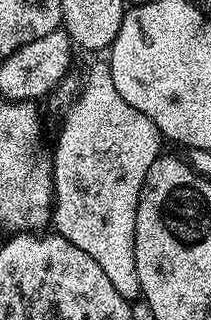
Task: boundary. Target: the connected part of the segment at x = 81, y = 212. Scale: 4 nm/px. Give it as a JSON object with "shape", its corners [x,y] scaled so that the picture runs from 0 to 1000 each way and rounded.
{"shape":[[[502,203],[455,209],[393,250],[379,300],[355,322],[318,338],[322,366],[303,378],[303,400],[265,441],[265,484],[242,488],[251,578],[261,584],[261,634],[246,641],[242,706],[261,731],[313,741],[346,766],[370,766],[483,838],[521,891],[578,916],[578,928],[611,941],[668,931],[654,841],[635,803],[635,716],[645,713],[645,669],[654,628],[673,603],[673,578],[692,566],[692,528],[768,481],[768,425],[730,378],[692,366],[692,353],[654,353],[635,328],[597,328],[578,316],[578,291],[540,278],[540,241]]]}

